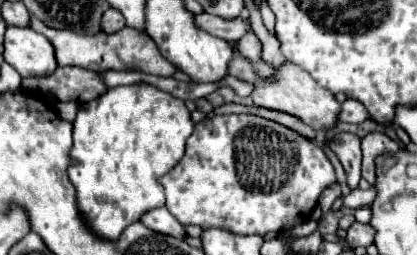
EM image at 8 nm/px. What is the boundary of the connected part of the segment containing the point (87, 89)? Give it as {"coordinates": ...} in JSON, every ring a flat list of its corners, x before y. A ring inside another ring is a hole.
{"coordinates":[[58,66,58,70,50,76,22,80,22,86,38,94,52,94,60,102,78,104,94,100,98,94,108,90,96,72,76,66]]}

